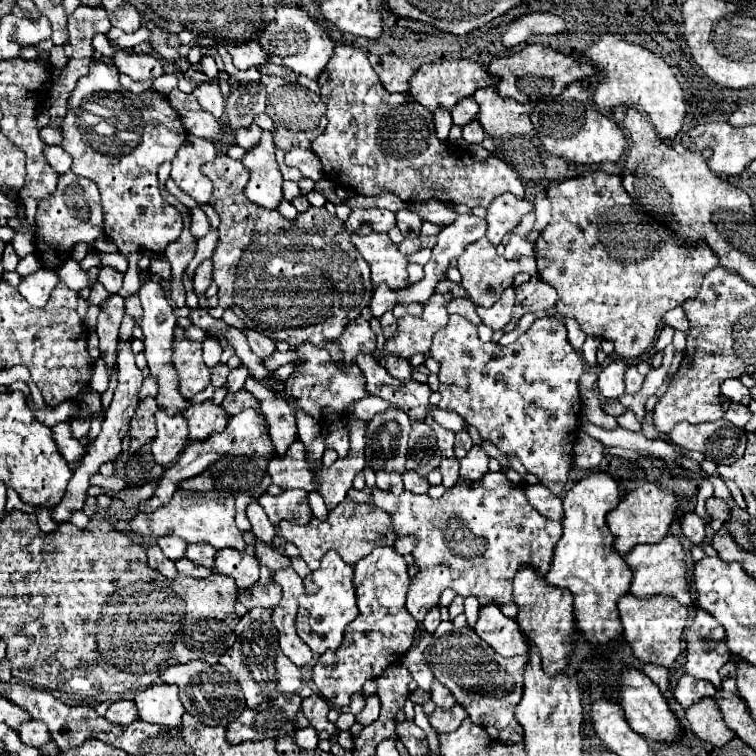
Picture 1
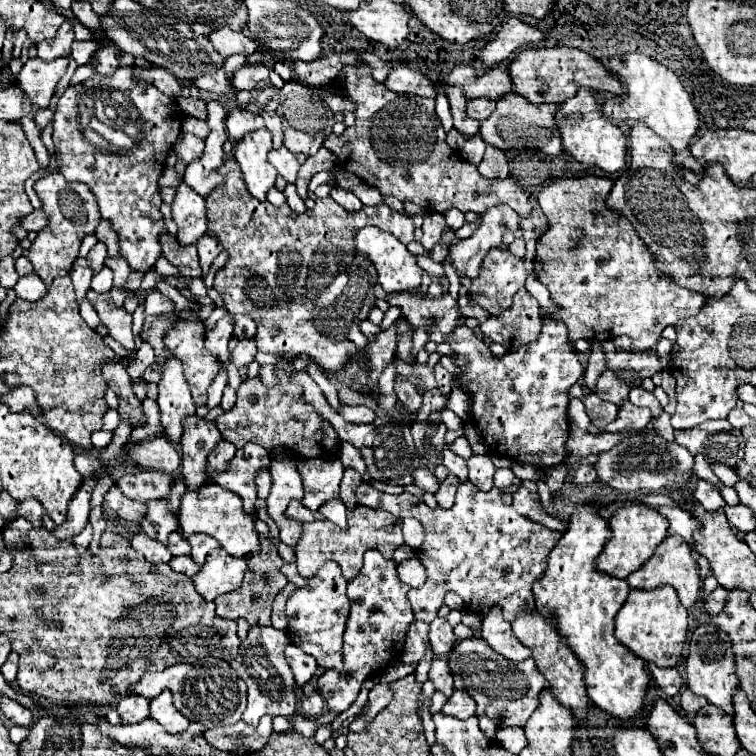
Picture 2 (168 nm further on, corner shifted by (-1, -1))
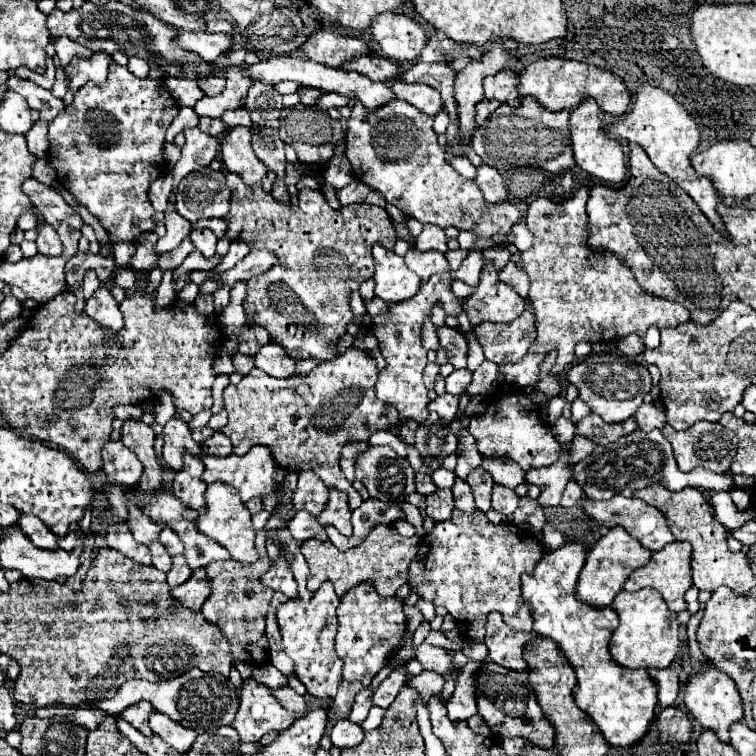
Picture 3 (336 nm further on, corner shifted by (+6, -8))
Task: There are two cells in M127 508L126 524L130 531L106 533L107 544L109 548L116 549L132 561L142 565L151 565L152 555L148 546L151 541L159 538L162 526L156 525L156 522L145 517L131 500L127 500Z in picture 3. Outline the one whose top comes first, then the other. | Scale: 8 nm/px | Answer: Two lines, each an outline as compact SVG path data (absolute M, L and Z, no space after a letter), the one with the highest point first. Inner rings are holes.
M127 500L127 508L128 520L126 520L126 524L135 541L148 546L151 541L156 541L159 538L162 526L156 525L156 522L151 521L149 517L145 517L131 500Z
M115 531L106 533L109 548L116 549L125 557L142 565L151 565L152 555L148 545L135 541L130 531Z

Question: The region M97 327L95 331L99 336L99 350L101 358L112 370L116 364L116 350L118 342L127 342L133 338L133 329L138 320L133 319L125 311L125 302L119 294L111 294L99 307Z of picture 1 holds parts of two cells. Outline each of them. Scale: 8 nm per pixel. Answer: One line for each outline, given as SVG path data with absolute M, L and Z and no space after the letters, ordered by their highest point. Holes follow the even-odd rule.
M111 294L99 309L101 311L97 317L95 331L99 336L100 357L107 364L107 368L112 370L116 364L116 350L120 342L119 325L126 312L125 302L119 294Z
M125 312L121 321L121 325L119 325L119 340L120 342L127 342L133 338L132 331L138 325L138 320L133 319L131 315Z

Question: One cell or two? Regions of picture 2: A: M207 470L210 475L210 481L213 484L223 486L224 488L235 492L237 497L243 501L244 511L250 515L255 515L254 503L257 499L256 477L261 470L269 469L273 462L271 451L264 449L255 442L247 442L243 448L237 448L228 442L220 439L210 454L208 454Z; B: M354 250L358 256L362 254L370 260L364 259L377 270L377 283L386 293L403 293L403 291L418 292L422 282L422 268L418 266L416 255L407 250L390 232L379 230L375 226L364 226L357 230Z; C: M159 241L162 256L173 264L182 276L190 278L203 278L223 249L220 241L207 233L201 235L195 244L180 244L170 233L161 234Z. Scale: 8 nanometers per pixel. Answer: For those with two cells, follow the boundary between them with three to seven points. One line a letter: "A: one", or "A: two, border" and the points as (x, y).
A: two, border (237, 449), (224, 468), (216, 470), (210, 476)
B: one
C: two, border (195, 242), (196, 252), (199, 255), (198, 261), (204, 275)

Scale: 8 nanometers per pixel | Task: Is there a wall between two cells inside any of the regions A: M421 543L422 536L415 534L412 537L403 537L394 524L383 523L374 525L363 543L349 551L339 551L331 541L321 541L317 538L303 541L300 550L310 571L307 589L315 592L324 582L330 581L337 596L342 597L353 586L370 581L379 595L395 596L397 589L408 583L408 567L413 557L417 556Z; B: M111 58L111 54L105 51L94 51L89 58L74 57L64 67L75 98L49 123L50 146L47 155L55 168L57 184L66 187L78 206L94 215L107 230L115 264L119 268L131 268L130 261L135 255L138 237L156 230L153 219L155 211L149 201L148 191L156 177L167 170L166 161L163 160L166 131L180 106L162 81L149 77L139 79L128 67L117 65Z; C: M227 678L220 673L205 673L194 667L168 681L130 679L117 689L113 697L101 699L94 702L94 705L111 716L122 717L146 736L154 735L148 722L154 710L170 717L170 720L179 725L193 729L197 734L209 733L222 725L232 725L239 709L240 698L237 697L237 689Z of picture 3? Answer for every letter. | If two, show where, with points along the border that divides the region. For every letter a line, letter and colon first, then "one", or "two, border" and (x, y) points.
A: one
B: two, border (112, 61), (108, 65), (107, 75), (101, 84), (88, 82), (74, 92)
C: two, border (154, 709), (145, 700), (141, 700), (125, 707), (117, 715)

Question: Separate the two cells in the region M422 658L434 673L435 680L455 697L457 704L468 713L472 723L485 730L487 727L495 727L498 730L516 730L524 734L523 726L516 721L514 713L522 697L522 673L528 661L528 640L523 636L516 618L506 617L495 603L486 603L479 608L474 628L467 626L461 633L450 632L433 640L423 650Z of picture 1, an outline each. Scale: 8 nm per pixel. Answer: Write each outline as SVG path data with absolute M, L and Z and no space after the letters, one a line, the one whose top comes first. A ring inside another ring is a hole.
M495 603L480 606L474 631L502 657L528 655L528 640L518 621L506 617Z
M467 626L467 629L463 629L461 633L450 632L433 640L432 644L423 650L422 658L434 673L435 680L443 684L452 697L455 697L457 704L461 705L461 708L468 713L472 723L485 730L487 727L495 727L498 730L516 730L516 732L524 734L523 726L516 721L514 713L522 697L522 673L527 664L528 655L502 657L475 633L474 628Z

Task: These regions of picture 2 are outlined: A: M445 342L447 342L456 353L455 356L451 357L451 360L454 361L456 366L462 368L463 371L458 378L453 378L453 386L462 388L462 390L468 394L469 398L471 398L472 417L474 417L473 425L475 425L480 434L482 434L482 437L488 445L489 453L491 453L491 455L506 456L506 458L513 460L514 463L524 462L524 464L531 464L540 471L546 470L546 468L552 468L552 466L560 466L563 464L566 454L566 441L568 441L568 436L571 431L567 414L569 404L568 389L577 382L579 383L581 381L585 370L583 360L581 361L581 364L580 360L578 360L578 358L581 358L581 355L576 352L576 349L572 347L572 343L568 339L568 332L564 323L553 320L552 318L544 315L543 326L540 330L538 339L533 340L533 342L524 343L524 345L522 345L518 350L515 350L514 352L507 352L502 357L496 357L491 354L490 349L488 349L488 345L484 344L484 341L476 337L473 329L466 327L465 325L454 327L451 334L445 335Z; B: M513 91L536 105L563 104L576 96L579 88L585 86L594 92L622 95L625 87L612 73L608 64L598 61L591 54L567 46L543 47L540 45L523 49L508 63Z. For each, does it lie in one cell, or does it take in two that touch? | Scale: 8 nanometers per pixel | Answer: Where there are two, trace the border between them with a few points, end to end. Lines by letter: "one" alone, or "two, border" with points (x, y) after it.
A: one
B: one

